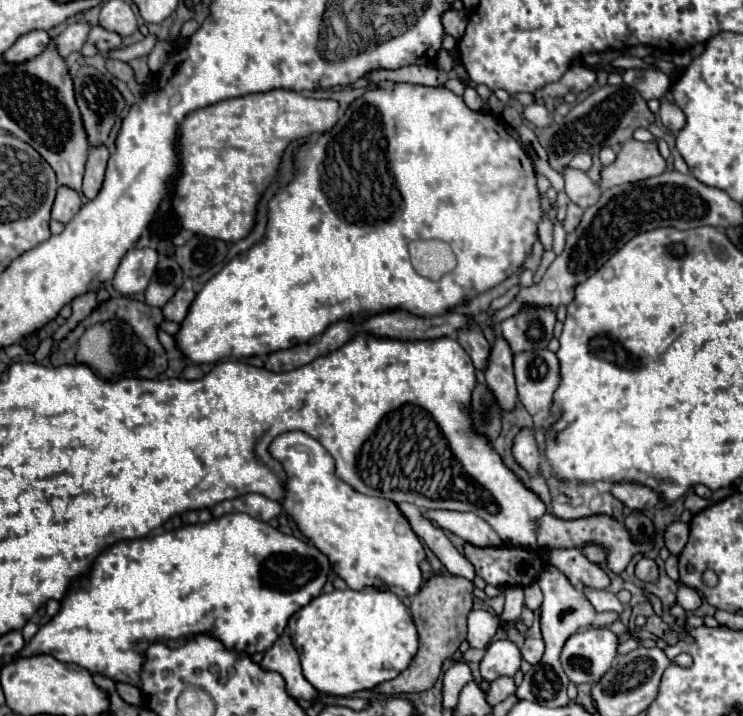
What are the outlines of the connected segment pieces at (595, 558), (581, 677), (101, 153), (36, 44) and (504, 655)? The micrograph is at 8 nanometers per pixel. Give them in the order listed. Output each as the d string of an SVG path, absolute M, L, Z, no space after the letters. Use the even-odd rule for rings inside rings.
M586 546L586 548L582 548L582 554L590 560L590 562L594 562L594 564L598 564L598 562L606 562L606 552L600 548L600 546Z
M588 628L572 634L562 650L562 666L574 684L598 682L616 658L618 638L608 628Z
M104 144L92 146L86 162L86 174L84 174L84 196L94 198L104 182L104 172L106 172L106 162L108 162L108 150Z
M32 30L28 34L22 34L12 48L4 54L6 62L26 62L36 58L48 44L48 32L46 30Z
M494 640L490 642L484 658L480 660L480 672L482 678L492 682L500 676L514 676L520 668L520 662L522 654L512 640Z

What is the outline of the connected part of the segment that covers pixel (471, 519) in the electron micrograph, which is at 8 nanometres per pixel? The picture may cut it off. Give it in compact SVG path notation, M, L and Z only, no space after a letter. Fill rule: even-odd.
M428 510L424 512L424 516L434 520L440 528L450 530L452 534L460 536L462 540L474 546L502 546L504 544L504 542L498 542L498 534L492 530L492 526L486 524L484 519L474 512Z

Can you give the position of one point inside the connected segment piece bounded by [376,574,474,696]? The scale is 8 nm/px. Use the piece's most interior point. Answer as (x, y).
(440, 608)

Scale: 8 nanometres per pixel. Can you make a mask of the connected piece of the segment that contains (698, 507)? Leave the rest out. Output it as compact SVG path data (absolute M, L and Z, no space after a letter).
M689 493L684 499L684 507L689 510L693 515L708 508L712 505L712 501L704 499L695 493Z

